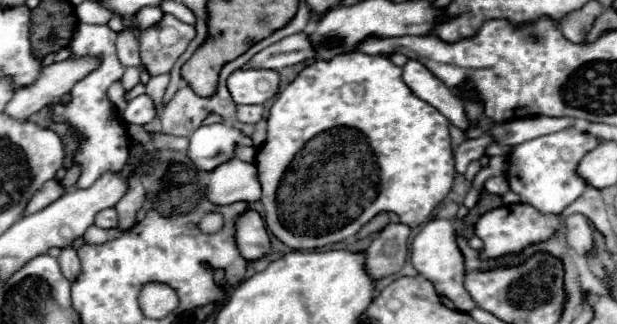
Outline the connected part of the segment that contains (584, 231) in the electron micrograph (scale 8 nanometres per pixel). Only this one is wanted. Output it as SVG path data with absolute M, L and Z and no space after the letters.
M571 214L563 220L563 226L565 226L567 246L585 256L593 246L593 232L587 224L587 218L583 214Z

